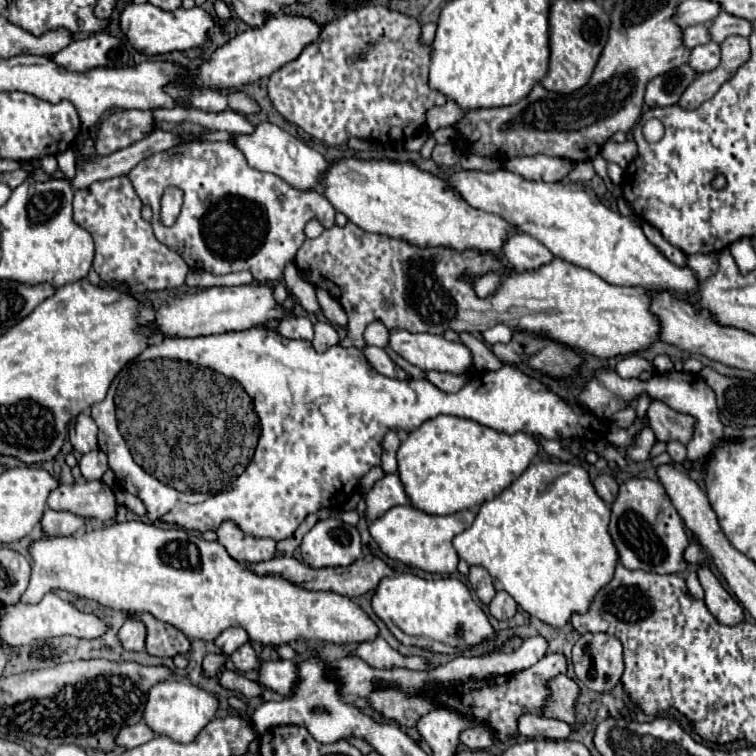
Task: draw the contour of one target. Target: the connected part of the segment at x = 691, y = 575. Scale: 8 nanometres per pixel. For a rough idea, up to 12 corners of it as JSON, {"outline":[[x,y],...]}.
{"outline":[[695,570],[687,572],[691,596],[703,600],[703,588]]}

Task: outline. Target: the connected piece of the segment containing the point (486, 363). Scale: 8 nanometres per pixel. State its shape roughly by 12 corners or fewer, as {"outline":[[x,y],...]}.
{"outline":[[459,334],[477,370],[499,370],[503,362],[471,334]]}

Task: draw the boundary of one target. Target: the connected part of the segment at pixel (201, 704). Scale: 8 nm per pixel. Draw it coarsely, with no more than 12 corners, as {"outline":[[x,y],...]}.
{"outline":[[177,678],[149,690],[143,722],[179,744],[217,712],[203,688]]}

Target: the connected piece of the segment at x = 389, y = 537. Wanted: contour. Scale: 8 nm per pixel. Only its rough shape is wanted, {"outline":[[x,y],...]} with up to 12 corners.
{"outline":[[389,508],[369,522],[379,550],[431,574],[453,574],[451,540],[469,510],[431,516]]}

